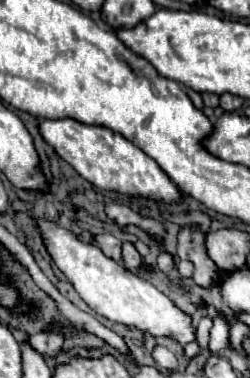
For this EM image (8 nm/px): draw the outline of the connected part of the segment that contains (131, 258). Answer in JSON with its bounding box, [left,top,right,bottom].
[122,242,142,272]

